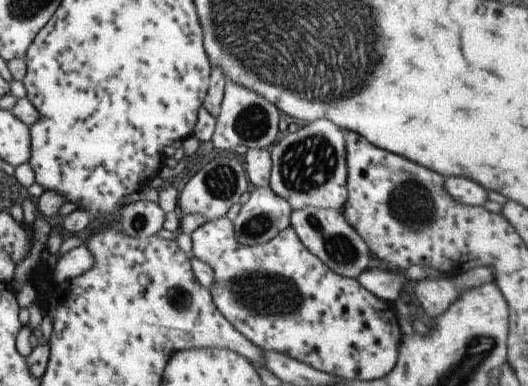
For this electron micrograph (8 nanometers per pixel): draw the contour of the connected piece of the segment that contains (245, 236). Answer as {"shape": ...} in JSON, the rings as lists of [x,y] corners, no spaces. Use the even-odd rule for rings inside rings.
{"shape":[[[269,186],[252,189],[246,203],[240,206],[238,214],[231,221],[235,238],[241,244],[247,246],[263,244],[265,241],[272,239],[277,233],[280,233],[284,228],[290,227],[289,215],[291,211],[292,209],[288,202],[276,195]]]}

